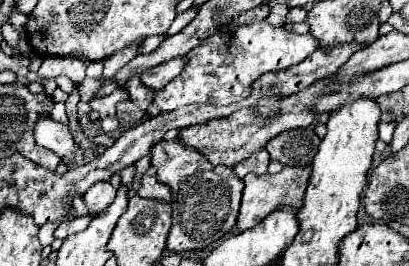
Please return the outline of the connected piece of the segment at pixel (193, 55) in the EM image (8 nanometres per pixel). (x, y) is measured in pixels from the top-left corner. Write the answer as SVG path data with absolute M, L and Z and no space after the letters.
M266 20L252 22L248 26L226 26L204 44L196 46L188 52L188 66L184 72L174 78L174 82L166 84L162 90L156 92L154 102L158 104L160 112L172 112L186 104L198 102L212 102L216 106L234 104L244 100L250 94L250 86L266 72L282 70L302 62L318 48L318 40L310 34L294 34L280 28L274 28Z

